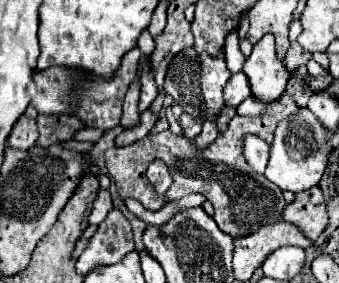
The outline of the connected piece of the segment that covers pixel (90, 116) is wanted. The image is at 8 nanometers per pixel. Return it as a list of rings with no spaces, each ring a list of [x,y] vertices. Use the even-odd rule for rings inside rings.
[[[130,49],[124,57],[120,67],[114,71],[112,77],[98,77],[92,73],[84,73],[82,69],[72,67],[48,67],[44,71],[36,71],[32,75],[32,81],[26,87],[26,93],[30,97],[30,105],[42,113],[42,115],[76,115],[84,127],[96,127],[96,129],[112,129],[120,123],[122,115],[122,101],[124,93],[128,91],[128,85],[132,83],[132,77],[136,77],[136,65],[140,59],[140,49]]]

